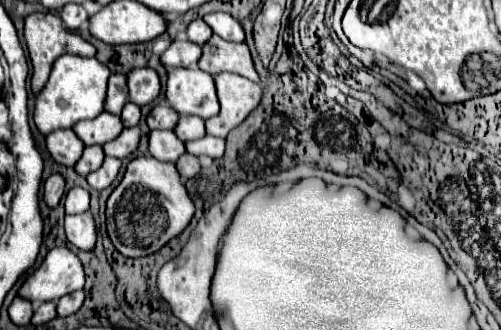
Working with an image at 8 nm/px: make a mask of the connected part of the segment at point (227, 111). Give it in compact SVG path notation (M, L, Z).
M221 72L215 78L221 112L205 122L207 134L225 138L261 104L263 88L239 74Z

